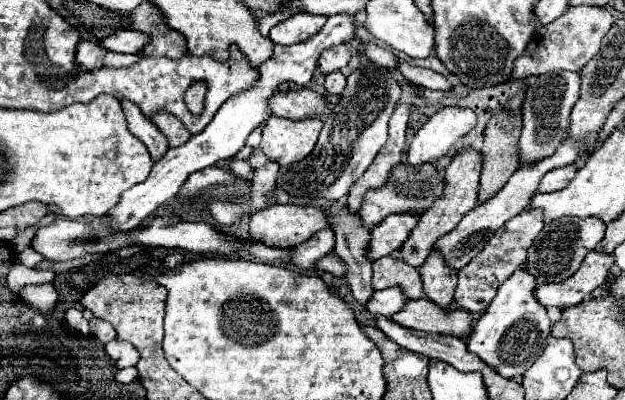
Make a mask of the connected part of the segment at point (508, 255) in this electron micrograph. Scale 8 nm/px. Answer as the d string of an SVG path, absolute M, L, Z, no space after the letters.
M525 208L521 214L507 220L493 238L483 246L483 250L459 270L459 280L455 288L455 302L467 312L485 312L497 294L497 288L527 260L527 250L543 228L543 210Z

